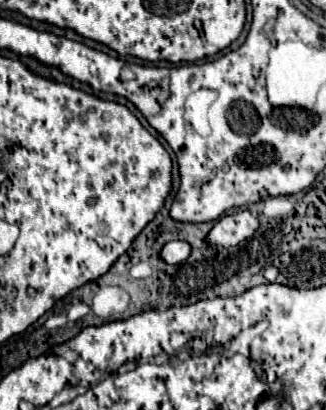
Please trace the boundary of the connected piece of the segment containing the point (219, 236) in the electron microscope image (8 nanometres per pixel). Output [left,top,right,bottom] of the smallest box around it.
[205,210,259,248]

